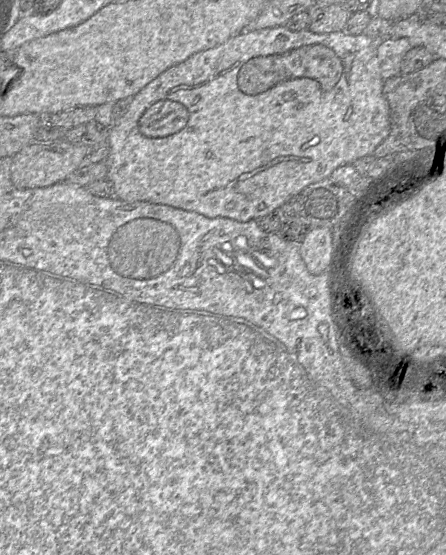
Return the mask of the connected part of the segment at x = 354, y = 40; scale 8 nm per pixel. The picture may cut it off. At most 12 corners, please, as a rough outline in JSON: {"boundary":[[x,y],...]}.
{"boundary":[[245,30],[108,129],[125,202],[247,222],[390,132],[379,40]]}

